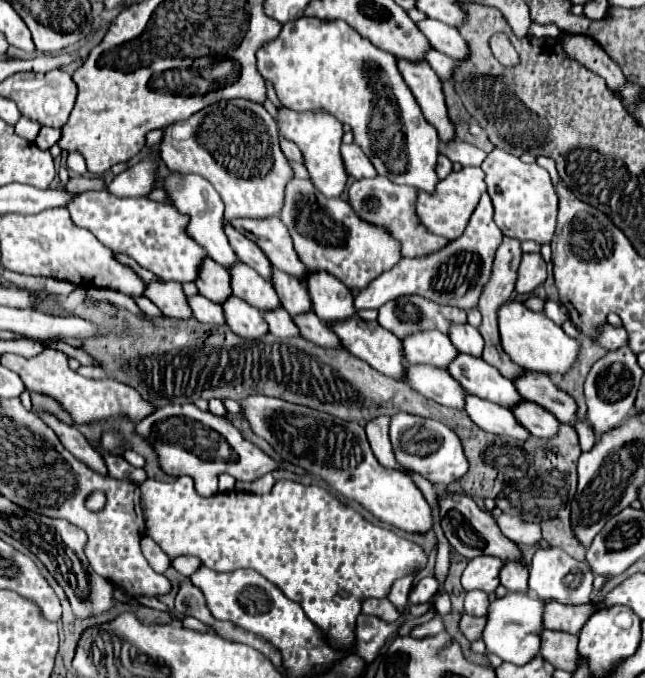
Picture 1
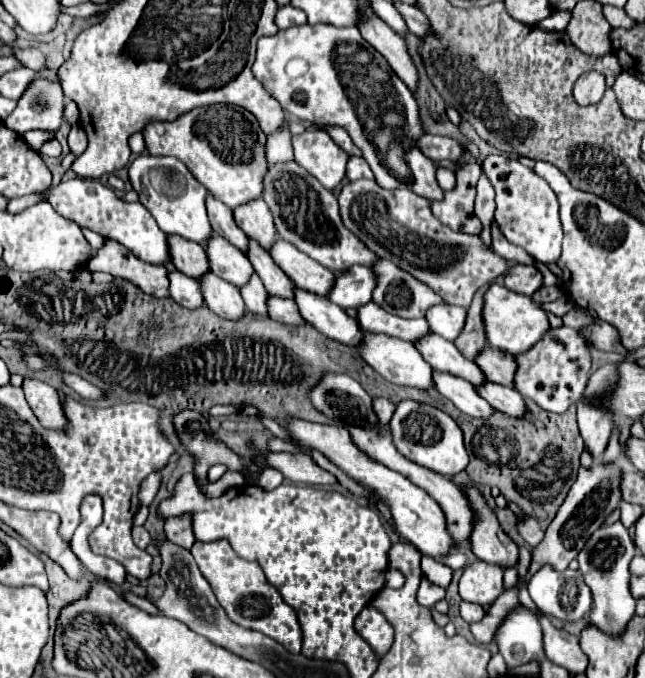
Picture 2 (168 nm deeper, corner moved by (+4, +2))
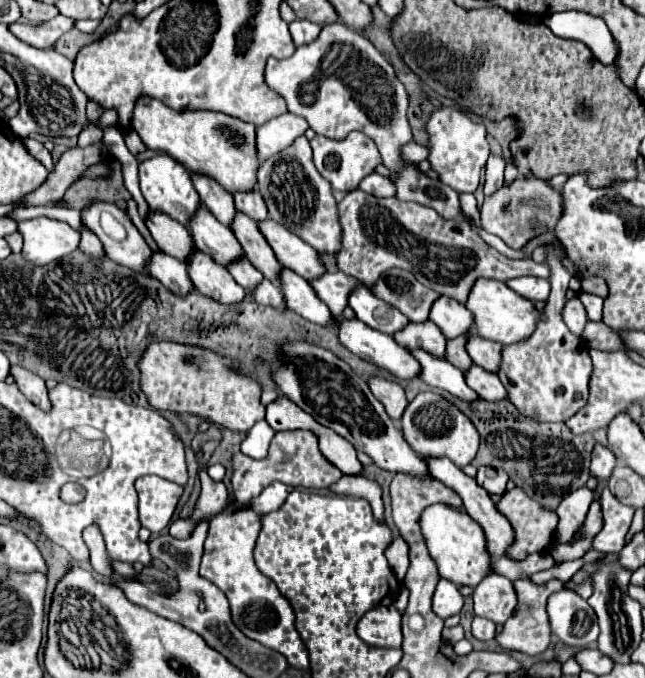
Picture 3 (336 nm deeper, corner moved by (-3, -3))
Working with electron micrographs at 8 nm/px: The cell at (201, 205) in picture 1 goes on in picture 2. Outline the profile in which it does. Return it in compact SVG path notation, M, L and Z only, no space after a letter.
M140 155L132 161L130 169L130 183L140 195L140 203L152 213L158 227L166 235L180 235L188 241L194 241L198 245L206 245L212 239L212 227L208 223L206 215L206 187L190 175L188 167L174 159L174 157L152 157L152 155Z

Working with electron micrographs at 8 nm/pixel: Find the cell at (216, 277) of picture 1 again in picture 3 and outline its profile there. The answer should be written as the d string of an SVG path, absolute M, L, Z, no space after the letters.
M149 210L145 226L165 254L187 260L187 256L193 252L193 240L189 230L183 224L177 224L177 220L173 220L171 216L165 216L165 212Z

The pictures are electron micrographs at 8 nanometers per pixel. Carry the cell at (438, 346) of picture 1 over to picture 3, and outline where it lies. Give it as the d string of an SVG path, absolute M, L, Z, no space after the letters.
M357 286L349 294L349 306L353 308L355 316L365 322L369 328L385 332L385 334L395 334L401 330L409 320L397 308L391 304L385 304L381 298L377 298L369 288Z

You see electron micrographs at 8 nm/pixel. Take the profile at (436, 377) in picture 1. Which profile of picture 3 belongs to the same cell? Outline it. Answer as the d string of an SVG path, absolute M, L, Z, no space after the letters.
M343 316L335 318L337 324L337 336L341 340L341 344L351 350L353 354L361 356L367 362L377 364L379 368L389 370L391 374L409 380L409 378L417 378L421 366L419 362L411 356L411 352L403 346L399 346L393 336L389 334L381 334L373 328L369 328L367 324L361 324L361 320L353 318L347 320Z

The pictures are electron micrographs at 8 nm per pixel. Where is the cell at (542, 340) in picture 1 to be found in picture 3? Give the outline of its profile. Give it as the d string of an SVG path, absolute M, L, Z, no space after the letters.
M487 278L475 280L465 306L473 314L473 330L481 338L495 340L503 346L529 338L539 320L539 312L535 310L533 302L529 302L527 298L521 298L505 282L499 282L499 280L487 280Z

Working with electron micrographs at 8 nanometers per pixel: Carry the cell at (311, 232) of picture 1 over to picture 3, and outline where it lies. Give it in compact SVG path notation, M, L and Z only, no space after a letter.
M299 136L291 146L261 162L257 170L257 190L269 208L269 218L281 222L319 254L335 254L341 248L341 226L337 220L337 204L331 192L331 184L321 178L313 166L311 146L305 136Z

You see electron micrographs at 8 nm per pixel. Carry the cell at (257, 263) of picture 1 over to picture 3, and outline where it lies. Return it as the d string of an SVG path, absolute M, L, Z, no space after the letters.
M193 176L193 186L199 192L199 198L203 200L203 204L215 214L215 218L227 226L231 226L233 222L233 214L235 214L235 206L233 206L233 196L229 192L225 192L225 188L221 188L221 184L217 184L213 178L207 176Z

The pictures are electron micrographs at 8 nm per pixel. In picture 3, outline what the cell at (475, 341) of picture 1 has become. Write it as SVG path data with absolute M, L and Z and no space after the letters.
M439 296L433 302L429 320L439 326L445 338L457 338L465 334L473 324L471 312L463 304L457 304L457 300L449 300L449 296Z

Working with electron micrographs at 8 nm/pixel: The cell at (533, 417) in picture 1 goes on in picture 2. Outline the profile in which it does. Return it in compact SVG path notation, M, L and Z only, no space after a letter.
M484 383L482 387L478 387L478 393L496 409L502 411L504 415L510 417L520 417L526 415L526 401L522 399L522 395L518 395L516 389L498 385L498 383Z

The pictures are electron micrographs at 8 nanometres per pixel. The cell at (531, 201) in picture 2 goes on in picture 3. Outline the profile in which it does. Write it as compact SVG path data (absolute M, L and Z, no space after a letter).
M549 244L549 248L551 252L545 262L551 268L551 296L541 310L541 320L537 322L533 336L529 336L529 340L521 340L521 344L503 346L501 368L497 370L497 376L505 384L507 400L511 400L523 416L533 416L537 422L565 422L587 404L593 364L587 344L573 336L563 322L561 308L567 302L565 294L571 276L561 264L563 252L555 244Z

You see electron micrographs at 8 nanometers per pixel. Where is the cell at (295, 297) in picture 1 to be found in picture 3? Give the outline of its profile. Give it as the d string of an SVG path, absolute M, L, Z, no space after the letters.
M239 212L235 214L235 220L231 224L231 230L235 234L235 238L239 240L245 256L249 258L249 262L263 272L263 276L267 280L271 280L273 284L279 284L279 272L281 272L281 264L277 262L271 246L267 244L267 240L263 238L263 234L257 228L255 220L249 220L249 216L241 216Z

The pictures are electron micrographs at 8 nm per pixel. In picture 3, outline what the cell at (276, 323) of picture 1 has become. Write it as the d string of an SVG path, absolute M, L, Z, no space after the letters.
M245 256L227 264L227 270L235 278L235 282L241 284L245 290L255 288L263 280L263 274L257 268L253 268L253 264Z

